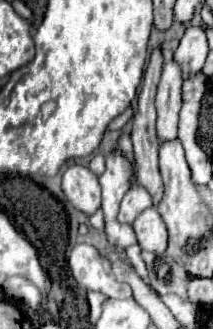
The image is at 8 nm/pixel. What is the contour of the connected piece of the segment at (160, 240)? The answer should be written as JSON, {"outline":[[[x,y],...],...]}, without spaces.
{"outline":[[[147,208],[145,212],[141,212],[137,216],[137,220],[133,222],[139,246],[143,250],[155,252],[157,256],[165,254],[167,248],[167,228],[165,222],[161,220],[159,212],[155,208]]]}

